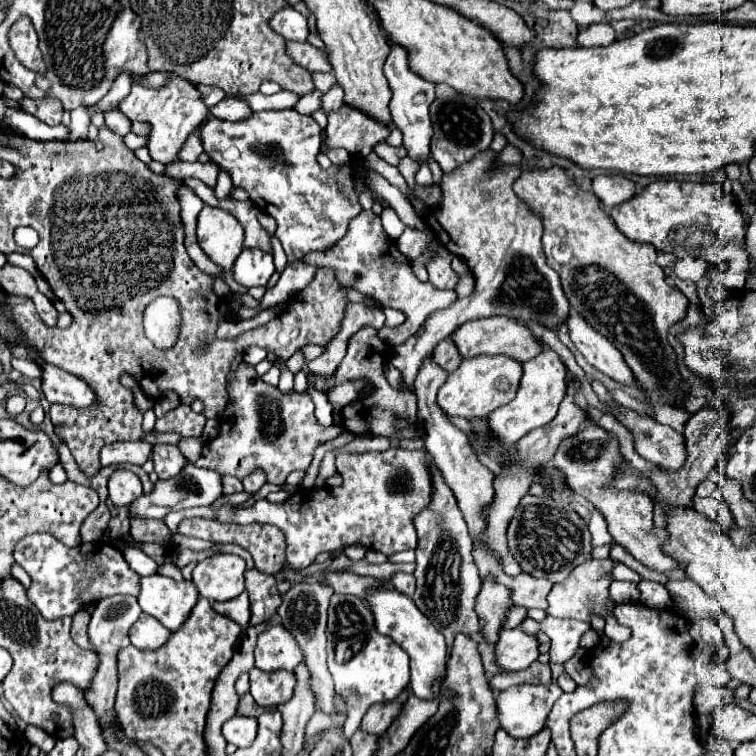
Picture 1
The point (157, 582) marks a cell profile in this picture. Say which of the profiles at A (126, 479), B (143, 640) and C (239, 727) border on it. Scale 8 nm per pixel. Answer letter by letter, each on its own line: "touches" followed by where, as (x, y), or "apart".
A: apart
B: touches (157, 620)
C: apart

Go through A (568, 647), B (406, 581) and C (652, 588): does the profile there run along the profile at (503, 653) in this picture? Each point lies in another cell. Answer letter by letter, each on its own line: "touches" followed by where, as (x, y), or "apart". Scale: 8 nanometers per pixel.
A: touches (526, 632)
B: apart
C: apart

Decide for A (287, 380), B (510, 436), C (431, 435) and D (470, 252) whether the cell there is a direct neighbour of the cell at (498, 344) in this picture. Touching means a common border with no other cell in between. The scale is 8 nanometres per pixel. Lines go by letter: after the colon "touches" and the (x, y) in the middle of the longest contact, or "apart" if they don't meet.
A: apart
B: touches (534, 356)
C: apart
D: touches (490, 316)

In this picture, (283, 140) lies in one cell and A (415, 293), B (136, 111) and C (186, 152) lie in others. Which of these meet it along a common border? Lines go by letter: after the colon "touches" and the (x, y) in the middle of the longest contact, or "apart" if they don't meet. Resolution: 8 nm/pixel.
A: touches (337, 241)
B: touches (203, 121)
C: touches (200, 141)

